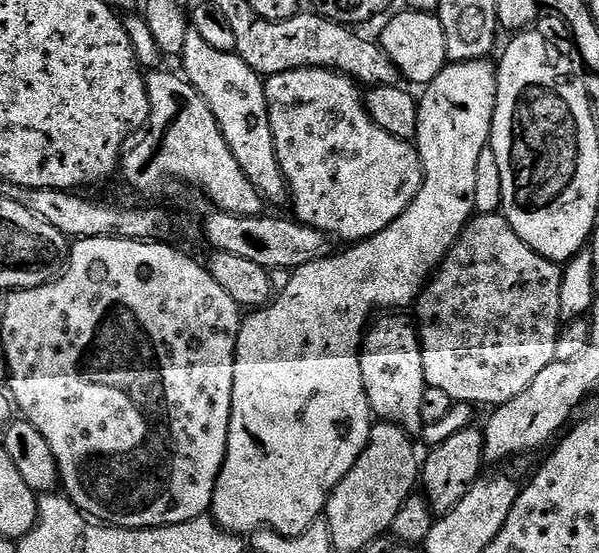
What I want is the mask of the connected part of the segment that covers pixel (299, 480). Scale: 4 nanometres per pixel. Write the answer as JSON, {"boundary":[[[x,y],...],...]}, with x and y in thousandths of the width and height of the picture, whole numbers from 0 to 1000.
{"boundary":[[[791,107],[775,114],[748,112],[723,146],[705,159],[706,179],[698,181],[699,210],[696,212],[696,241],[689,259],[699,277],[699,289],[706,300],[706,333],[689,356],[689,363],[636,421],[629,421],[621,432],[608,432],[591,443],[581,445],[579,454],[568,452],[551,461],[548,468],[531,468],[516,479],[503,479],[484,492],[486,506],[472,519],[472,528],[461,532],[444,555],[436,555],[417,564],[419,570],[404,579],[399,595],[399,615],[392,633],[392,658],[389,660],[389,725],[386,727],[386,759],[382,761],[382,790],[379,792],[379,825],[372,835],[369,855],[362,863],[362,877],[356,892],[351,929],[366,951],[386,962],[394,971],[417,969],[419,962],[434,957],[461,960],[476,971],[496,971],[506,967],[526,948],[526,940],[544,926],[546,902],[559,890],[559,881],[589,848],[596,826],[609,812],[609,805],[619,788],[623,752],[619,734],[609,718],[609,696],[603,682],[603,660],[599,658],[599,637],[609,611],[609,600],[621,582],[624,566],[631,555],[653,555],[646,559],[673,559],[694,546],[699,532],[713,517],[721,497],[733,486],[743,463],[753,456],[753,447],[766,434],[766,425],[780,401],[795,387],[790,354],[796,342],[796,291],[803,277],[815,271],[820,257],[820,228],[823,226],[823,204],[830,183],[830,121],[825,112],[813,107]]]}

